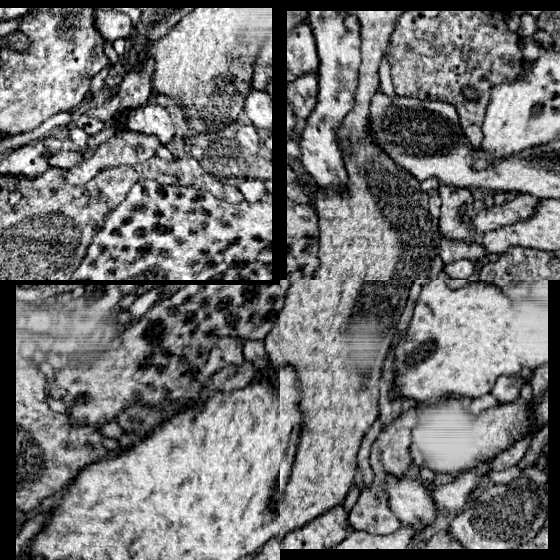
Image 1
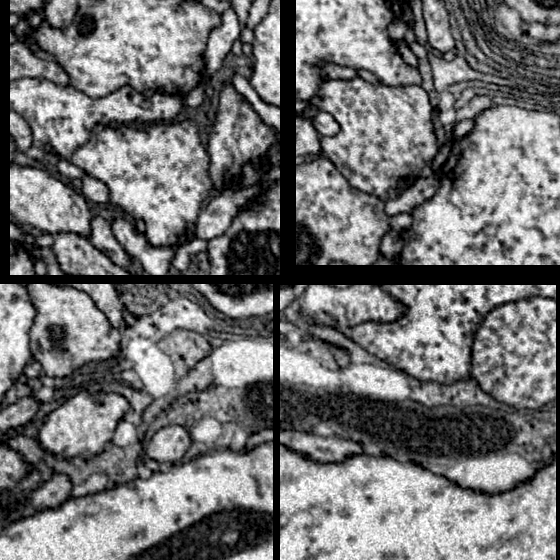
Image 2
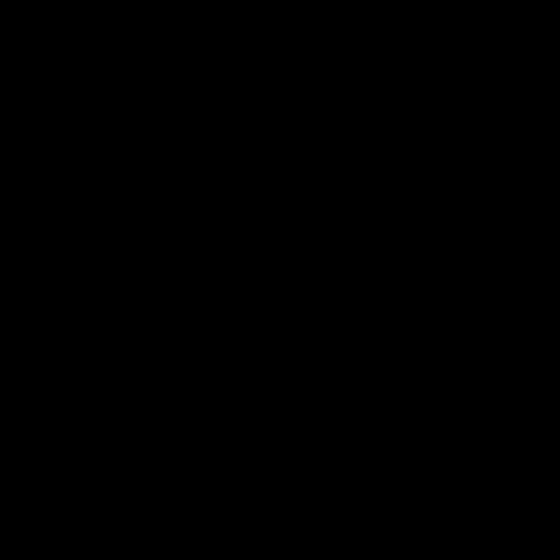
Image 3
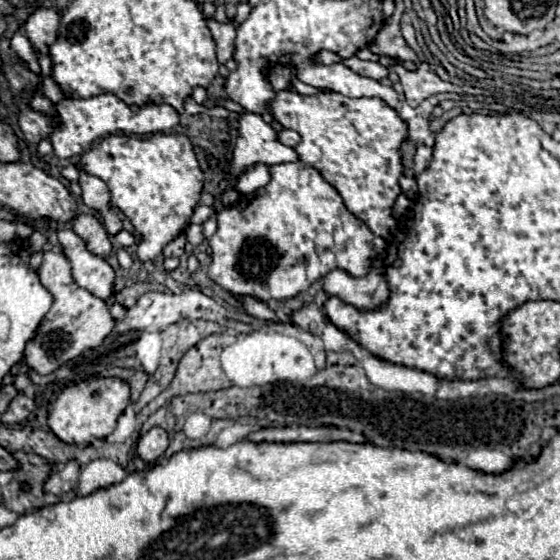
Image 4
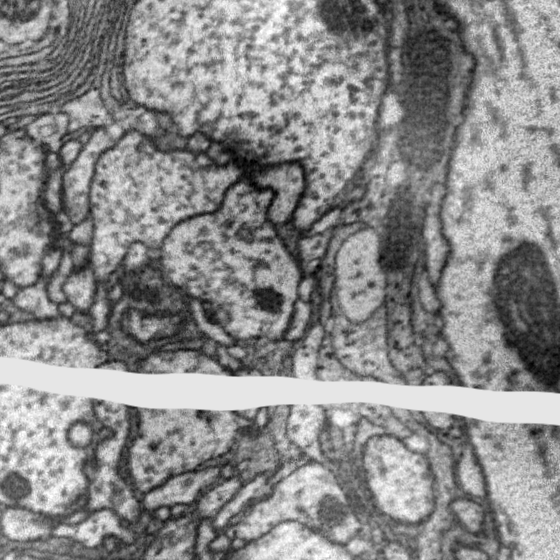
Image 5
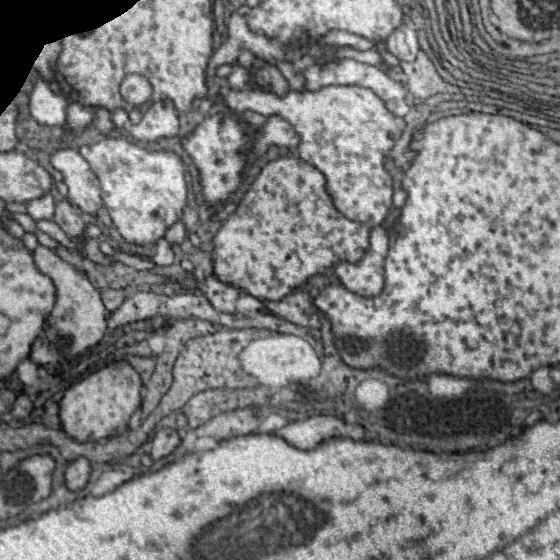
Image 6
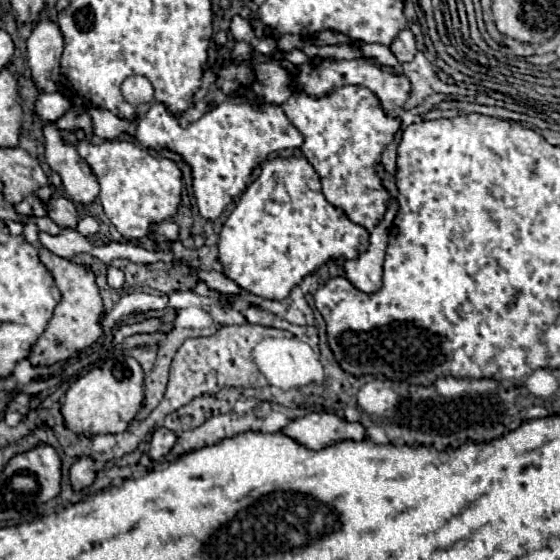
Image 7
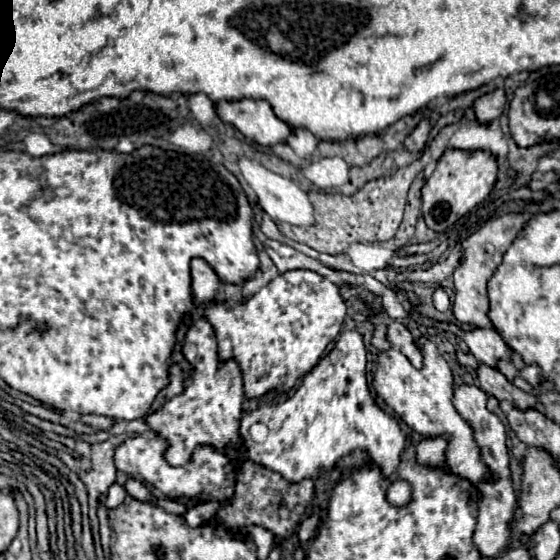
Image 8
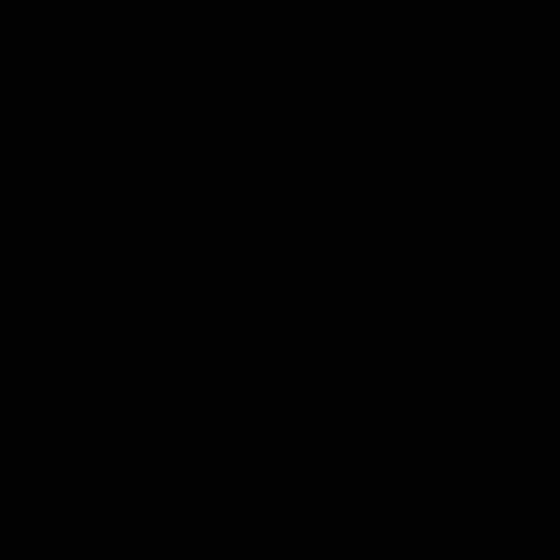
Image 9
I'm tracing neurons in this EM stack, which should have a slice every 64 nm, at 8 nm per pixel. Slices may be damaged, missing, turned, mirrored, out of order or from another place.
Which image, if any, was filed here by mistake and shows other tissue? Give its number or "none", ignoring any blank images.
1

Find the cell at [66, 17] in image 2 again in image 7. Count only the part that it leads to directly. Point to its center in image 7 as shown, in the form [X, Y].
[45, 41]

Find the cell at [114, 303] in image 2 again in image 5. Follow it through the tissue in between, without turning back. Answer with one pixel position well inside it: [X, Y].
[262, 486]

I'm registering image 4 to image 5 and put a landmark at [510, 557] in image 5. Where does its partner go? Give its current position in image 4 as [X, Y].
[35, 516]

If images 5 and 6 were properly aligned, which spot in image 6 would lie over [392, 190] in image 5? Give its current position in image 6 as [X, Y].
[356, 388]

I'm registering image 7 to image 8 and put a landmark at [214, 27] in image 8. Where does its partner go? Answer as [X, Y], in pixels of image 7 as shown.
[374, 512]

